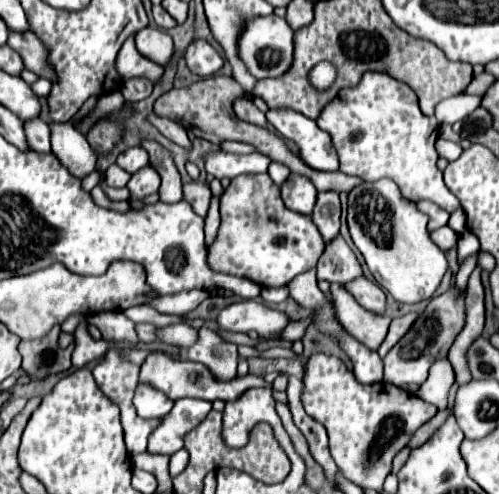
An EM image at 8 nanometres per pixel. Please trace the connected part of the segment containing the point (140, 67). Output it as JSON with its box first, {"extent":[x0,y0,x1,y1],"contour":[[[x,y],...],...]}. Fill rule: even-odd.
{"extent":[116,36,164,84],"contour":[[[130,36],[124,44],[122,44],[122,50],[118,52],[118,58],[116,58],[116,70],[118,74],[128,80],[128,78],[134,78],[134,76],[146,76],[150,78],[154,84],[160,80],[164,68],[150,62],[148,58],[144,58],[138,50],[134,50],[134,36]]]}

